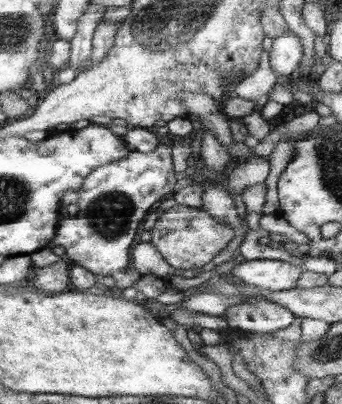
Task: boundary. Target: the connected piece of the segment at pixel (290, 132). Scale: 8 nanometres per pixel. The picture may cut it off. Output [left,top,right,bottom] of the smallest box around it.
[251,112,322,157]

